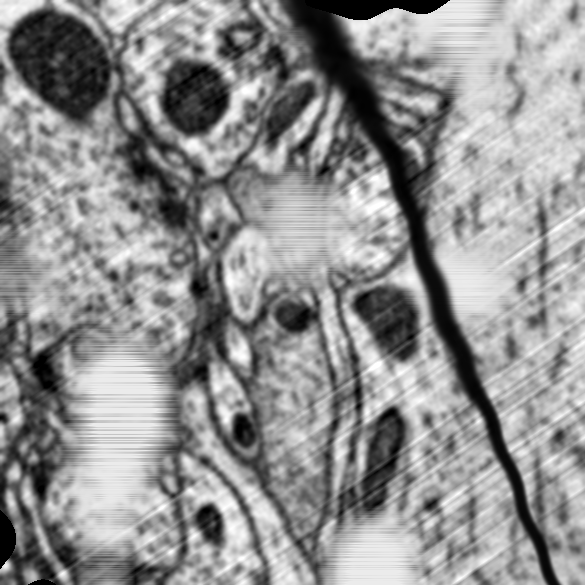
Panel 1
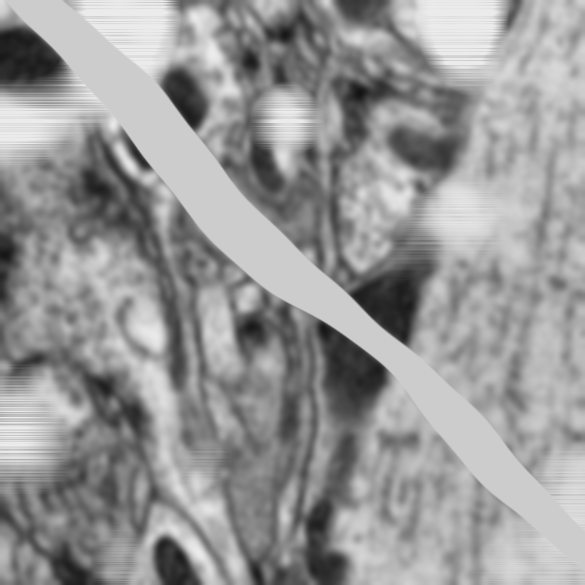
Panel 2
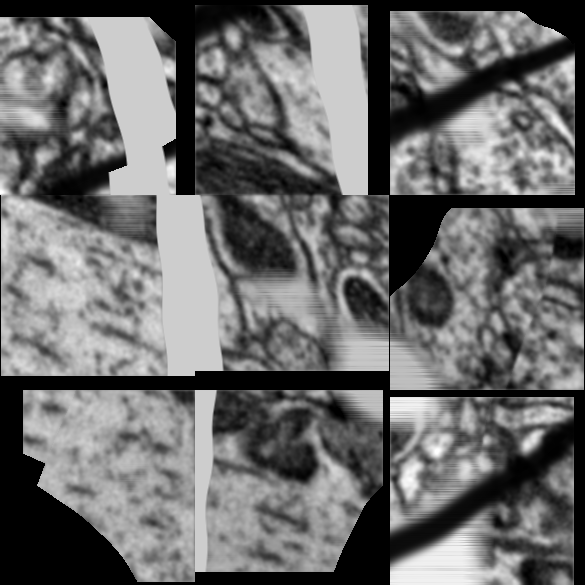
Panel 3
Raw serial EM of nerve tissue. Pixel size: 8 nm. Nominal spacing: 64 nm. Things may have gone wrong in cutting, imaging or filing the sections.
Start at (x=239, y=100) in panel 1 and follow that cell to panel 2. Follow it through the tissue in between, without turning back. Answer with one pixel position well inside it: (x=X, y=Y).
(x=197, y=83)

